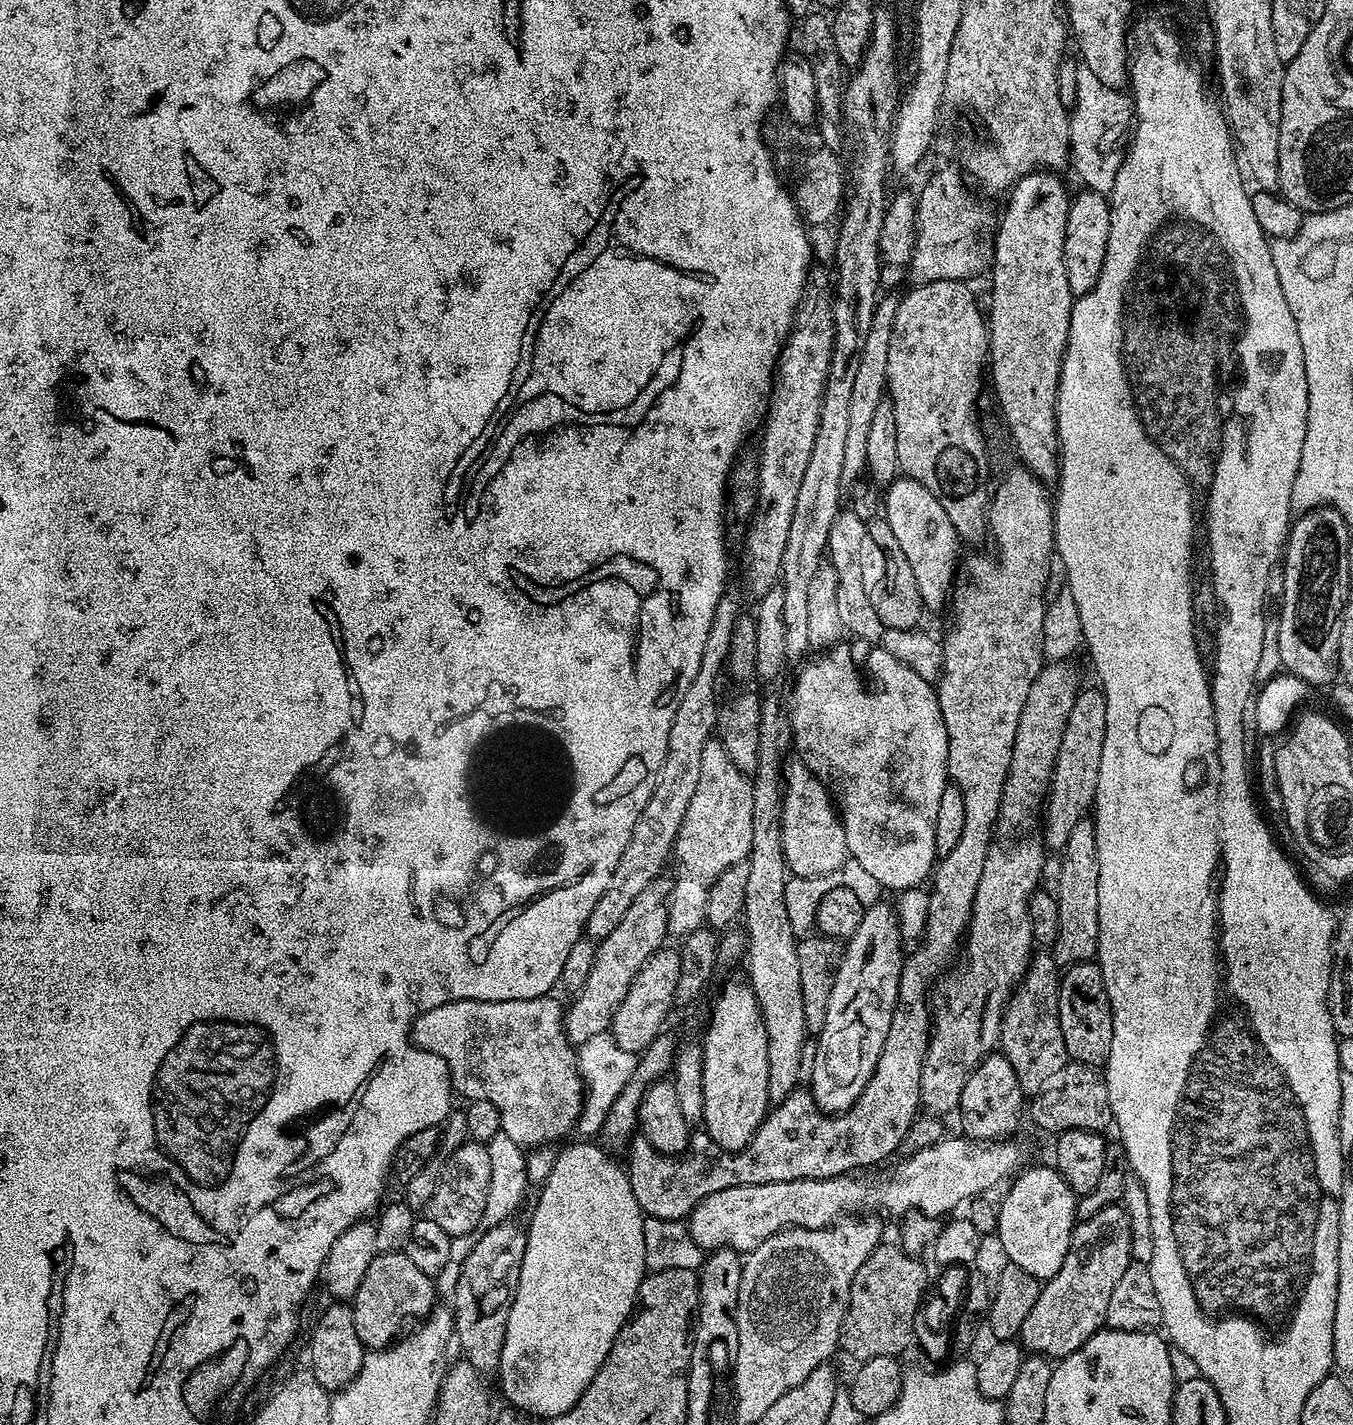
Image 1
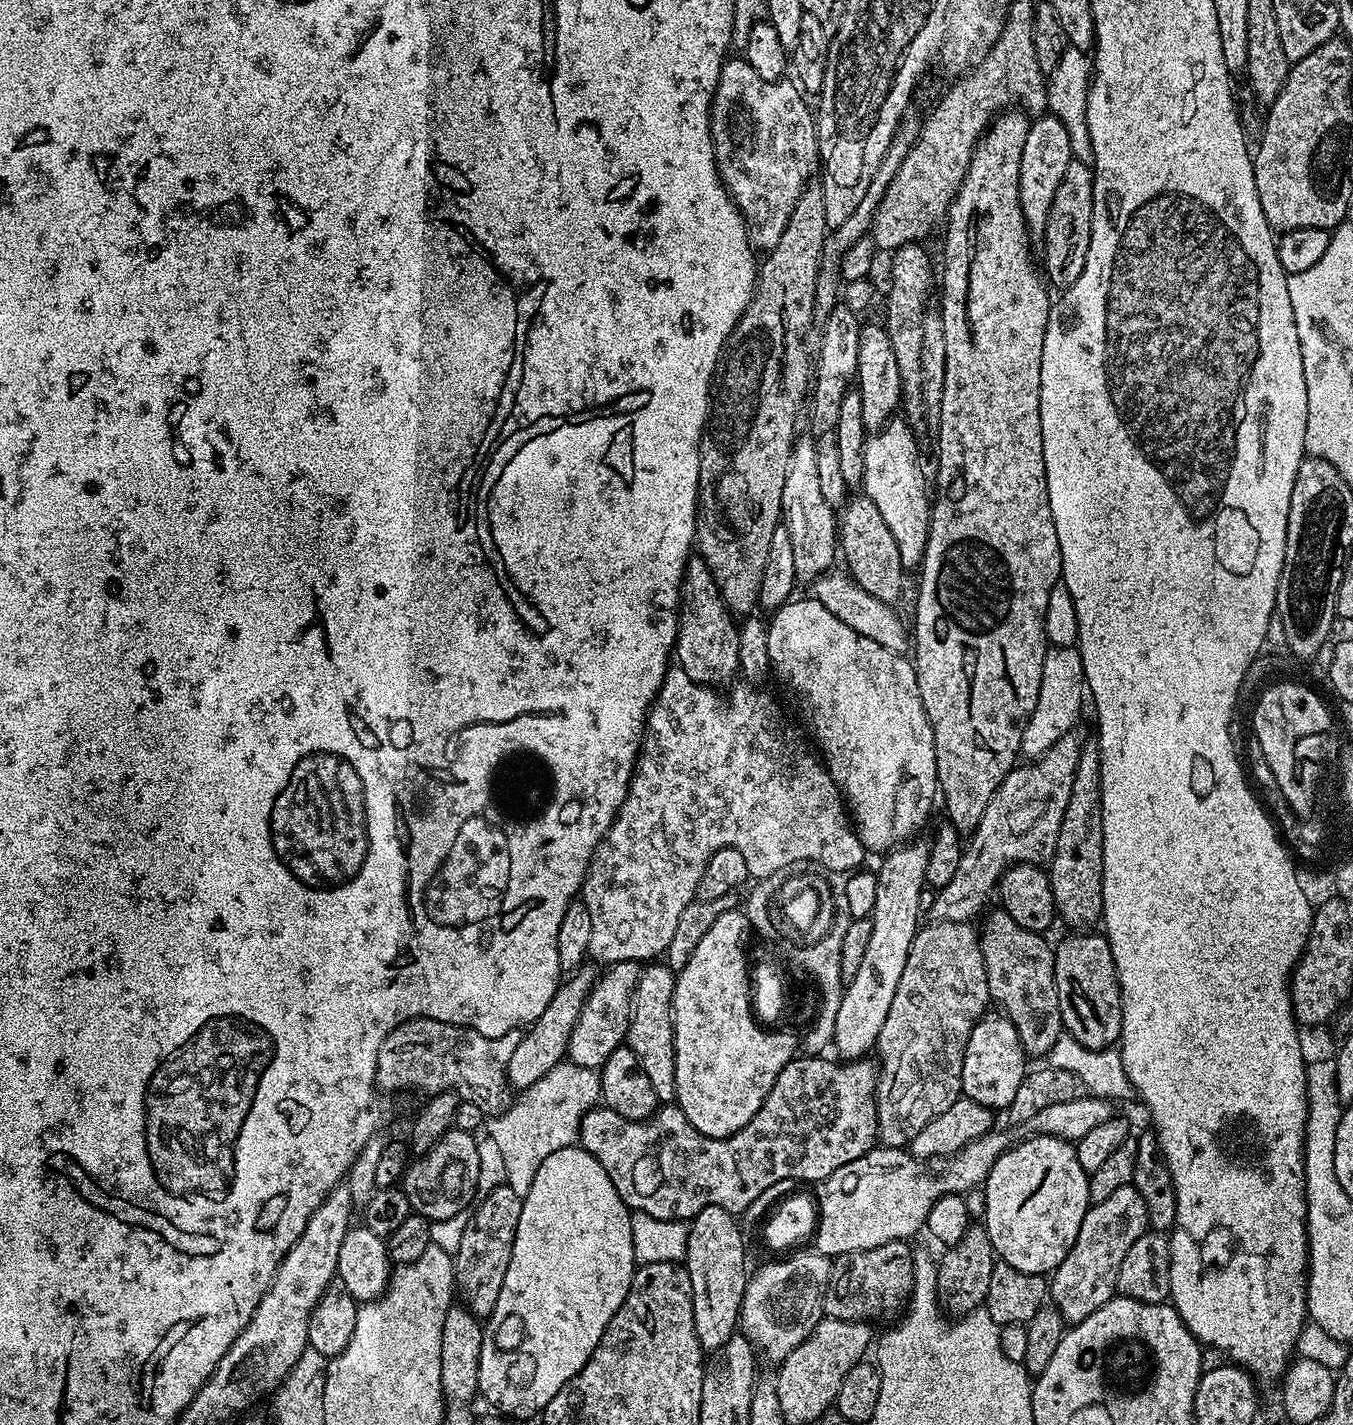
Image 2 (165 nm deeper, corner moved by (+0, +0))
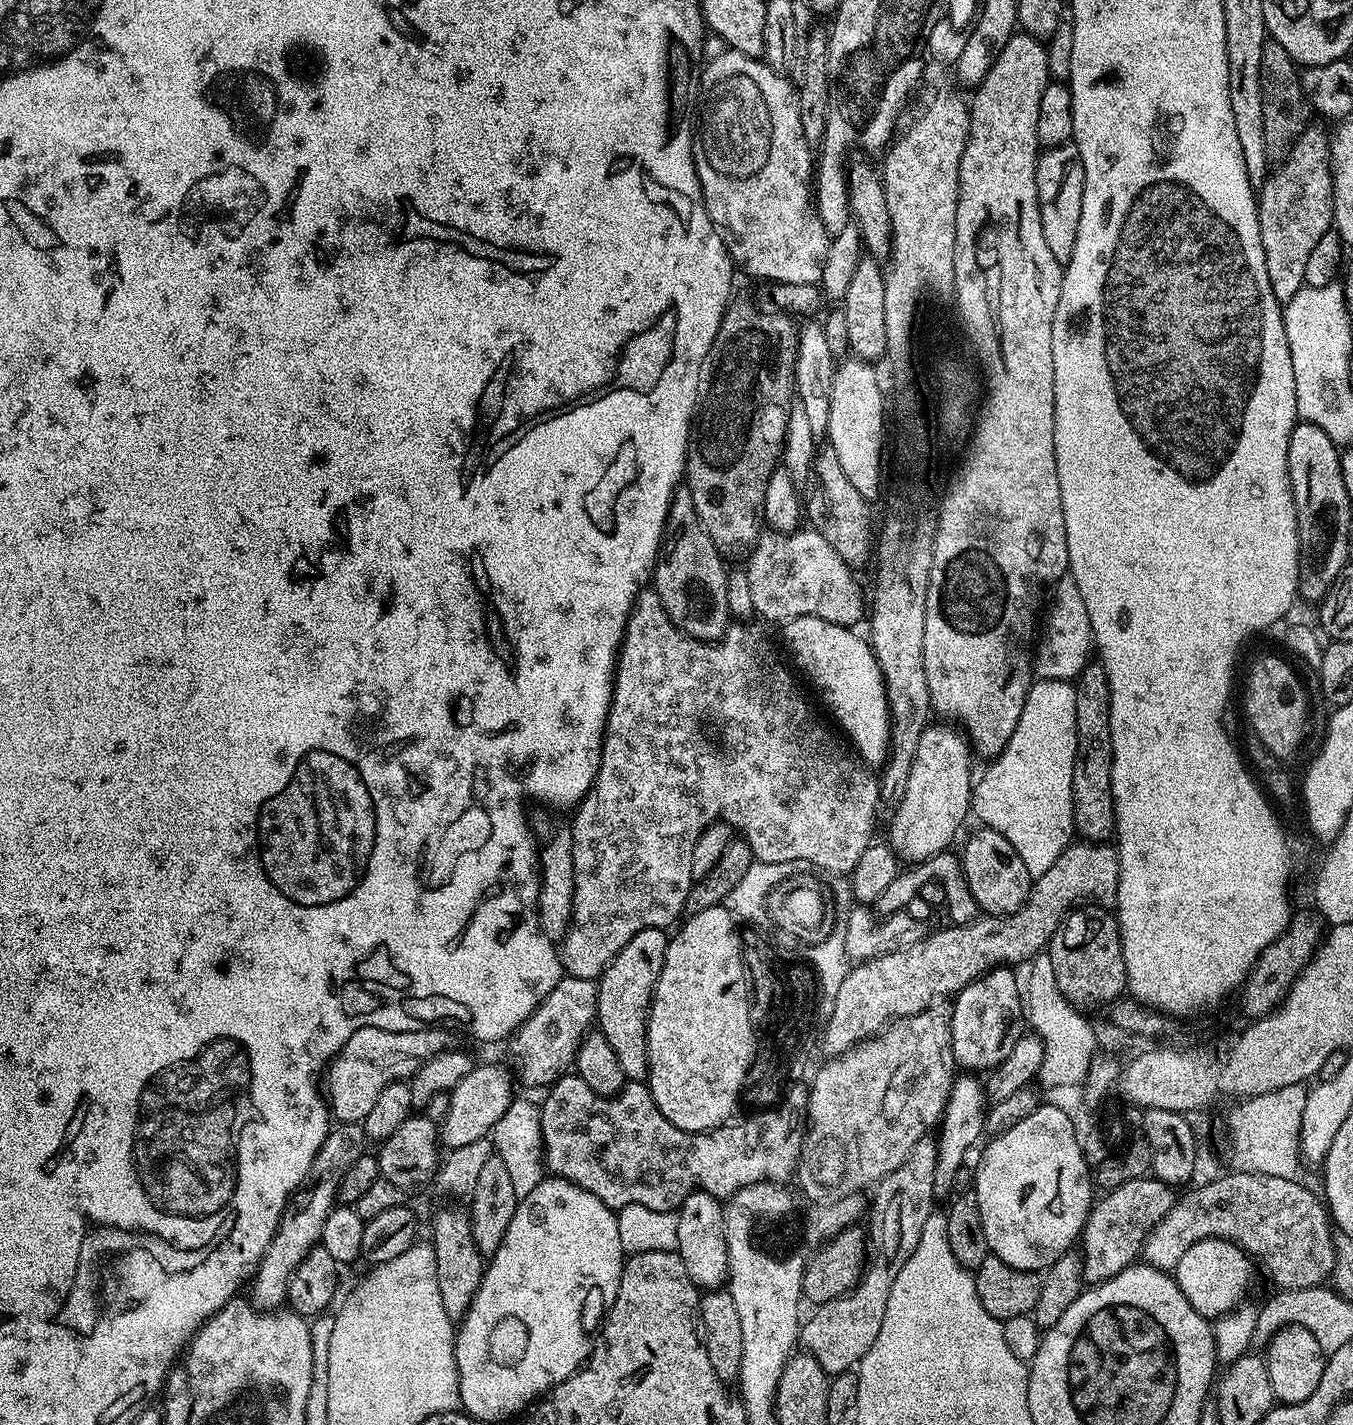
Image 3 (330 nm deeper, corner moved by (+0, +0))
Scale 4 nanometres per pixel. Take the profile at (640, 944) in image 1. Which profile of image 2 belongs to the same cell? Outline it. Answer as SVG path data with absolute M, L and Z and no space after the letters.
M588 967L577 968L561 983L554 998L550 998L550 1006L546 1006L546 1010L542 1010L542 1014L534 1023L527 1025L518 1046L514 1046L514 1054L510 1054L507 1070L508 1083L513 1089L523 1090L532 1086L554 1065L567 1057L568 1043L570 1034L574 1030L574 1022L578 1022L578 1014L582 1014L582 1006L598 979L597 969Z

